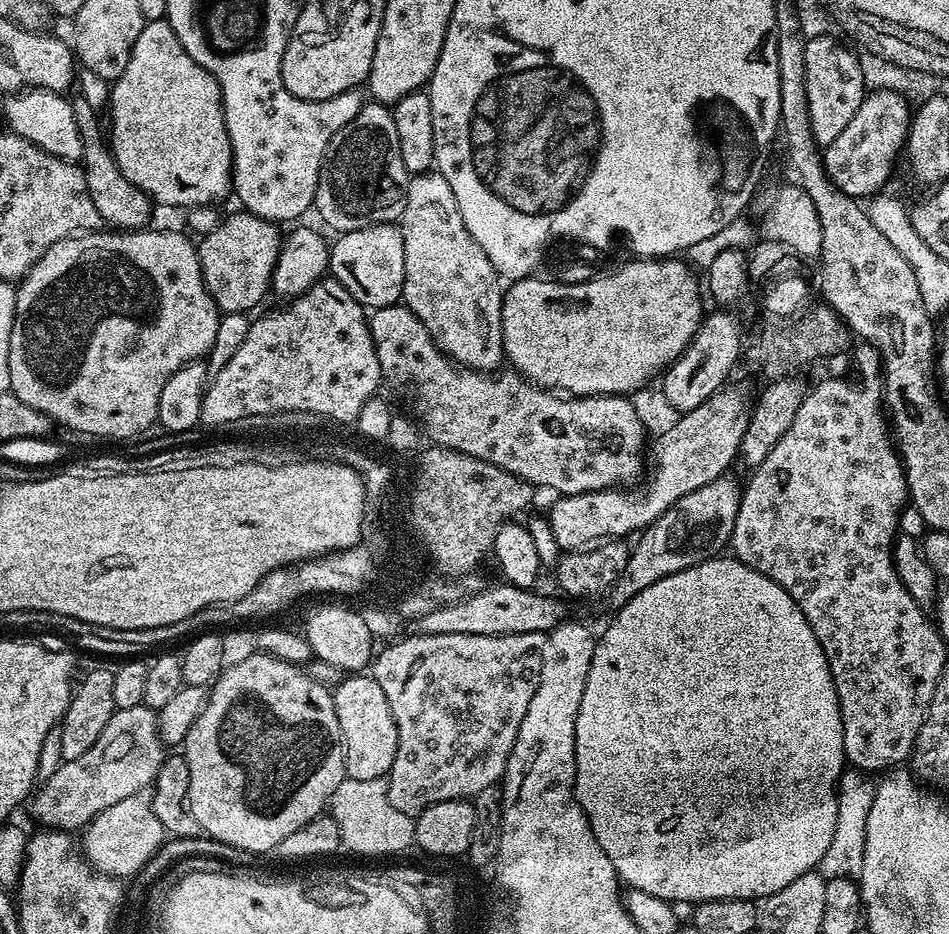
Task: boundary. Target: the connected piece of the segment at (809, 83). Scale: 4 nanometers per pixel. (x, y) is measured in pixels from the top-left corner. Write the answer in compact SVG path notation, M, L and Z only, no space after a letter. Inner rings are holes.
M832 34L814 37L805 46L806 98L809 100L810 130L817 146L834 142L834 138L846 130L866 95L857 53L839 44L834 37Z

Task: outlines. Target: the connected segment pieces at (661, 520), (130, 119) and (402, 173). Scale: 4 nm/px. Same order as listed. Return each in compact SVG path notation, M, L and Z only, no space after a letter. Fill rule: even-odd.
M728 474L719 476L714 482L678 498L678 502L662 513L651 528L639 533L640 541L631 545L622 574L606 593L609 609L622 607L627 600L634 598L634 594L646 590L646 586L654 586L654 582L670 574L678 574L704 560L711 560L729 547L742 495L741 485L736 485L730 477Z
M167 19L147 21L142 30L142 34L138 34L138 42L134 42L134 50L130 54L130 62L126 62L126 70L120 75L110 88L110 113L112 112L112 138L110 134L110 149L116 164L120 167L122 174L126 176L134 184L141 188L148 197L151 197L157 205L165 204L168 208L184 208L183 210L191 210L193 208L202 208L205 206L219 205L219 200L224 195L233 191L232 187L232 146L228 131L226 130L226 122L224 121L224 103L220 97L220 87L216 79L209 74L202 66L198 66L198 62L194 62L194 58L190 58L190 54L186 54L186 50L182 46L182 42L178 42L178 38L174 34L174 30L168 25Z
M366 102L362 106L362 110L358 110L358 114L354 114L354 118L350 118L350 122L346 122L346 126L342 126L342 130L338 130L338 134L334 134L334 138L330 138L330 142L326 146L326 154L320 167L314 208L315 211L320 211L321 218L333 228L333 233L336 234L362 230L366 226L374 226L375 224L390 224L399 221L400 215L404 212L409 179L410 173L406 170L406 166L402 162L402 150L398 150L398 130L394 130L392 108L375 102Z

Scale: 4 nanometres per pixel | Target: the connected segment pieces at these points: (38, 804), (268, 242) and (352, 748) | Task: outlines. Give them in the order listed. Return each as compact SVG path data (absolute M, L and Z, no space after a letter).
M143 703L129 708L117 708L110 722L106 722L106 730L102 730L98 742L94 742L94 746L90 746L90 750L86 750L82 758L64 761L58 766L58 770L54 770L54 774L50 774L48 780L35 789L30 805L32 804L32 812L40 823L37 825L48 830L83 829L98 814L102 814L102 810L122 802L122 798L130 798L130 794L145 791L155 781L165 755L166 745L160 738L160 722L153 709L147 708Z
M236 210L233 216L225 215L214 230L199 237L198 251L204 285L221 313L251 313L251 308L258 307L264 295L269 295L282 243L280 228L279 223Z
M348 674L343 679L335 685L332 701L344 739L347 779L384 780L394 766L394 754L398 750L398 730L394 714L390 714L390 702L386 702L386 693L371 674Z

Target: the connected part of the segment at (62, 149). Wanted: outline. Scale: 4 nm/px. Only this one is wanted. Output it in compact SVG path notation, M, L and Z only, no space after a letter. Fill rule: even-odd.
M45 88L20 90L9 95L4 104L4 120L11 131L24 140L29 140L44 152L63 160L79 161L83 154L83 142L79 136L72 101L67 95L48 92Z

